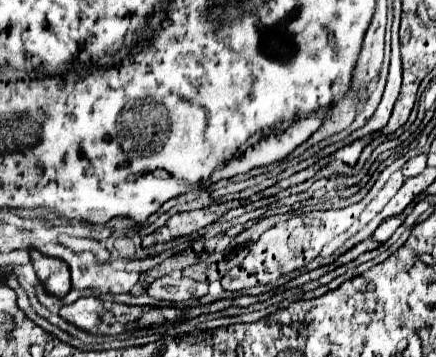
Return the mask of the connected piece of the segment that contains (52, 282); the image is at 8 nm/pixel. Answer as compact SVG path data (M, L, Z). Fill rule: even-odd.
M36 249L30 251L30 259L32 259L34 271L36 271L40 283L44 285L44 289L50 295L62 297L72 289L70 271L68 271L68 265L64 261L54 259L54 257L46 257L46 255L38 253Z

